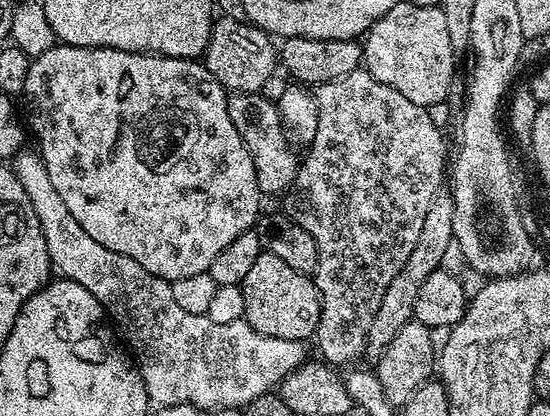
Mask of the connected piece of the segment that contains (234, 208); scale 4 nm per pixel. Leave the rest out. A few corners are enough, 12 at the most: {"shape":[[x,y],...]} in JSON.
{"shape":[[57,44],[21,98],[69,216],[173,283],[261,213],[194,58]]}

